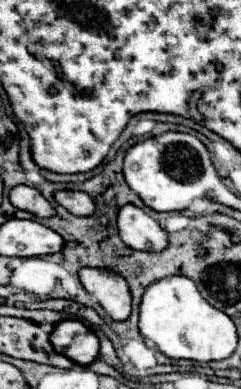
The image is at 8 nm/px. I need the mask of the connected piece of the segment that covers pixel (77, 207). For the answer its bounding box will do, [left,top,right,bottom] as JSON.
[55,191,95,217]

